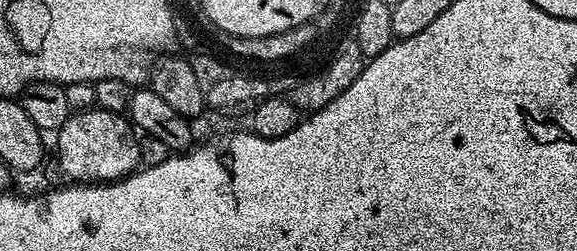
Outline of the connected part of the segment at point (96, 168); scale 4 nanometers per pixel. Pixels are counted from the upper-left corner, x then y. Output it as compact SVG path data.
M92 107L83 112L71 111L64 126L56 133L58 164L74 182L109 182L122 180L142 164L139 133L121 112Z

